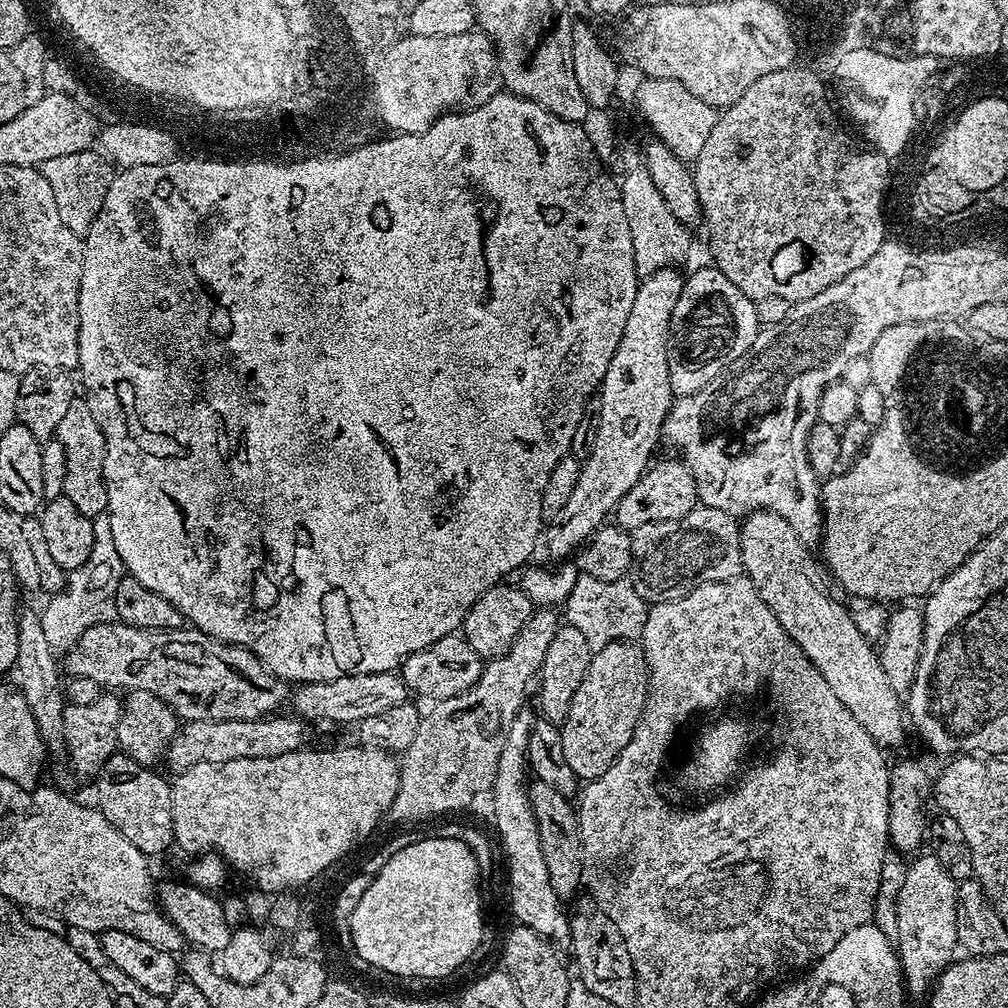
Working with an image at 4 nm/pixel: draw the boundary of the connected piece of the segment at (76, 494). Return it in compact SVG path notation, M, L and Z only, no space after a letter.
M77 398L70 402L69 409L66 410L65 417L58 424L55 439L59 440L65 450L65 478L63 496L70 502L74 502L74 507L81 514L86 514L93 518L105 515L108 511L108 487L104 477L104 467L106 466L106 438L102 434L102 426L98 426L94 414L90 411L87 399Z

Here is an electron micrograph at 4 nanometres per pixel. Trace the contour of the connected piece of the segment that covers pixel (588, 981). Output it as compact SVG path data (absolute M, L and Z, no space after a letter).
M587 894L581 896L581 900L576 904L576 909L571 909L568 918L572 935L570 949L572 948L572 956L576 959L576 968L580 971L577 972L578 979L585 984L587 990L590 990L590 994L596 994L609 1006L616 1006L616 1004L635 1005L636 971L634 970L634 962L630 958L630 950L626 950L626 938L622 938L622 930L618 930L618 926L614 926L614 922L610 922L610 918L601 910L596 900Z

